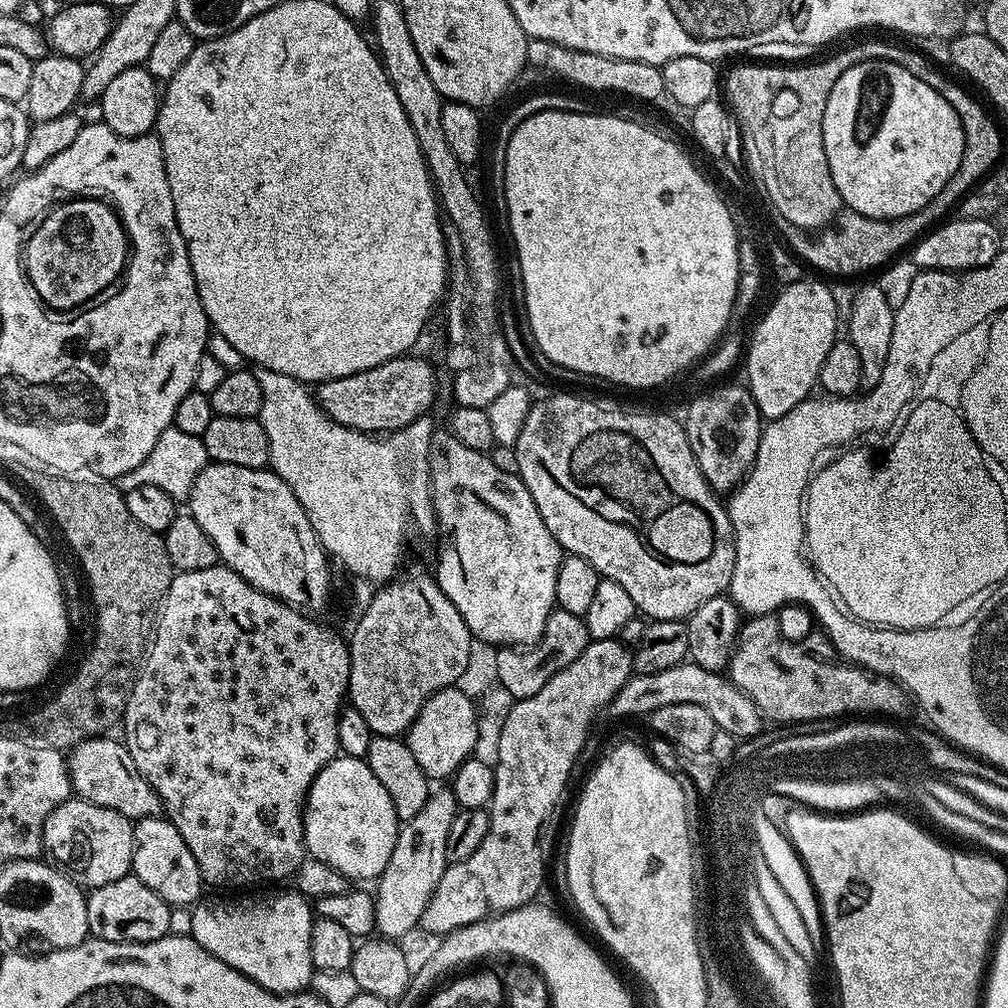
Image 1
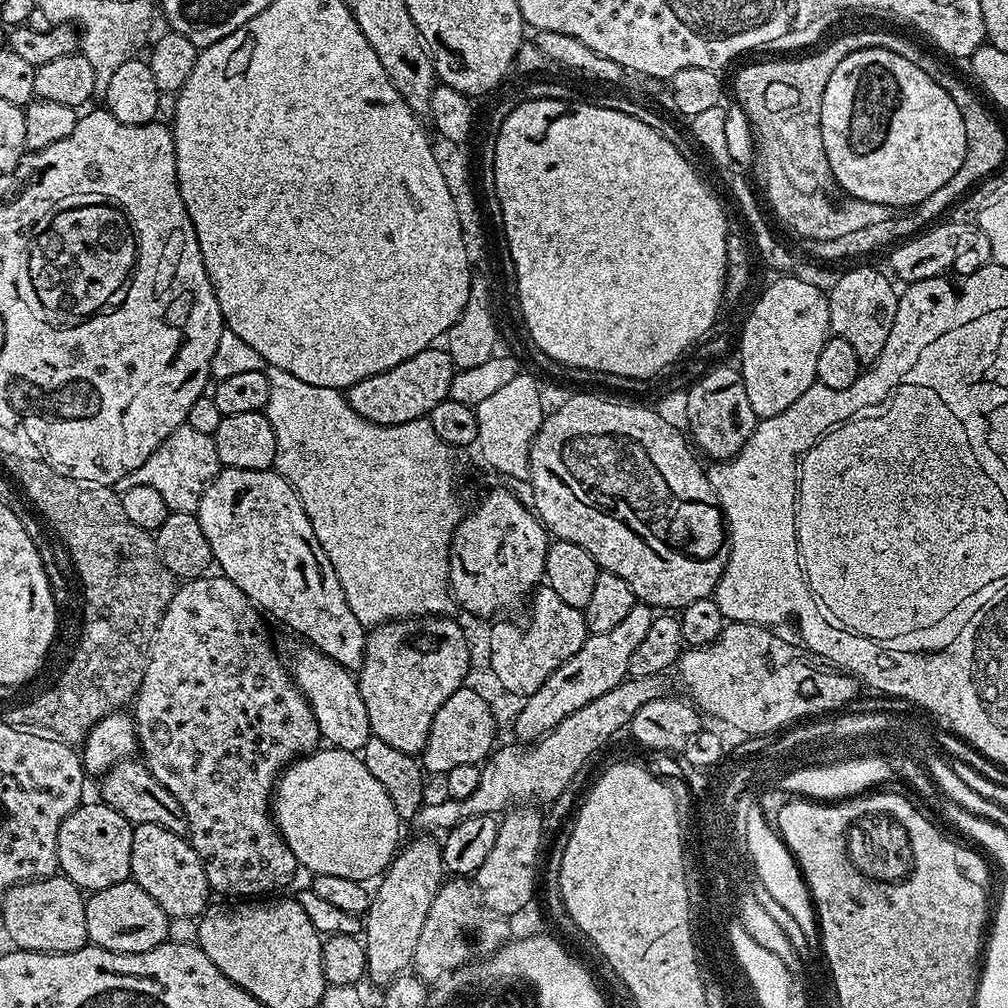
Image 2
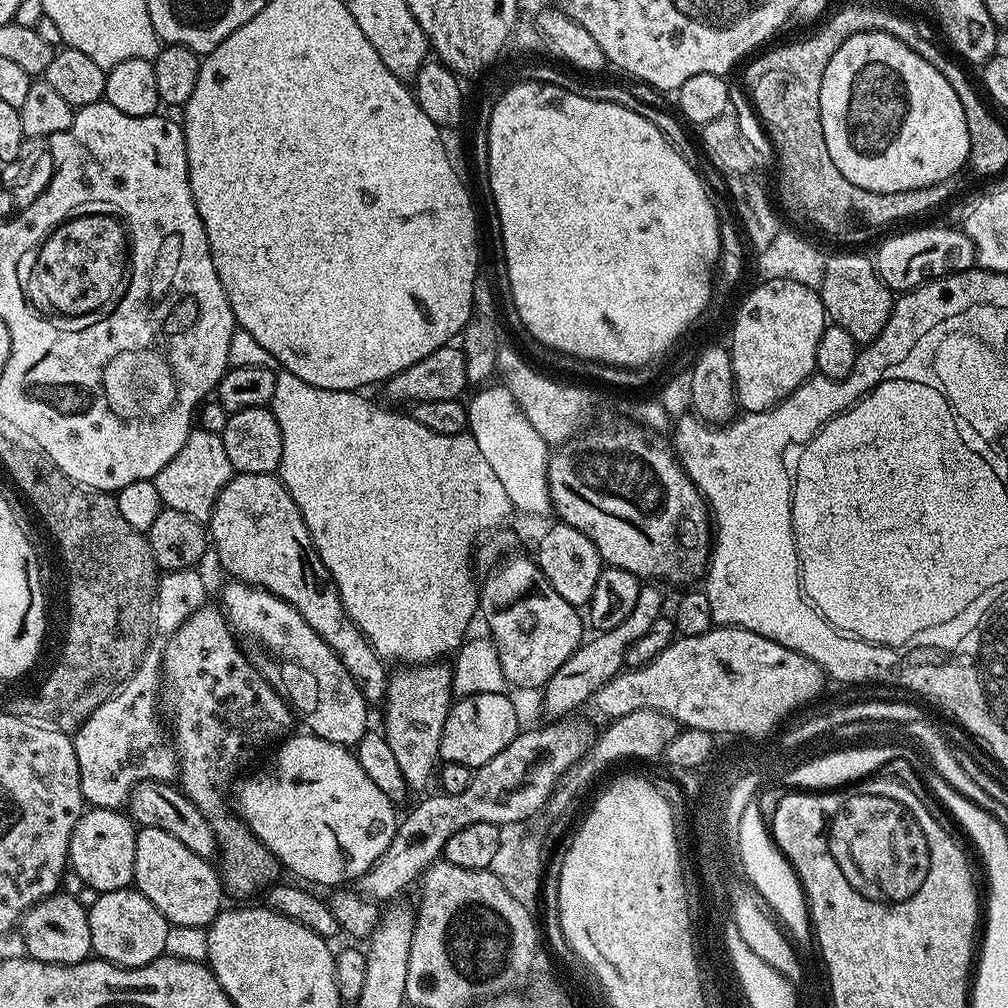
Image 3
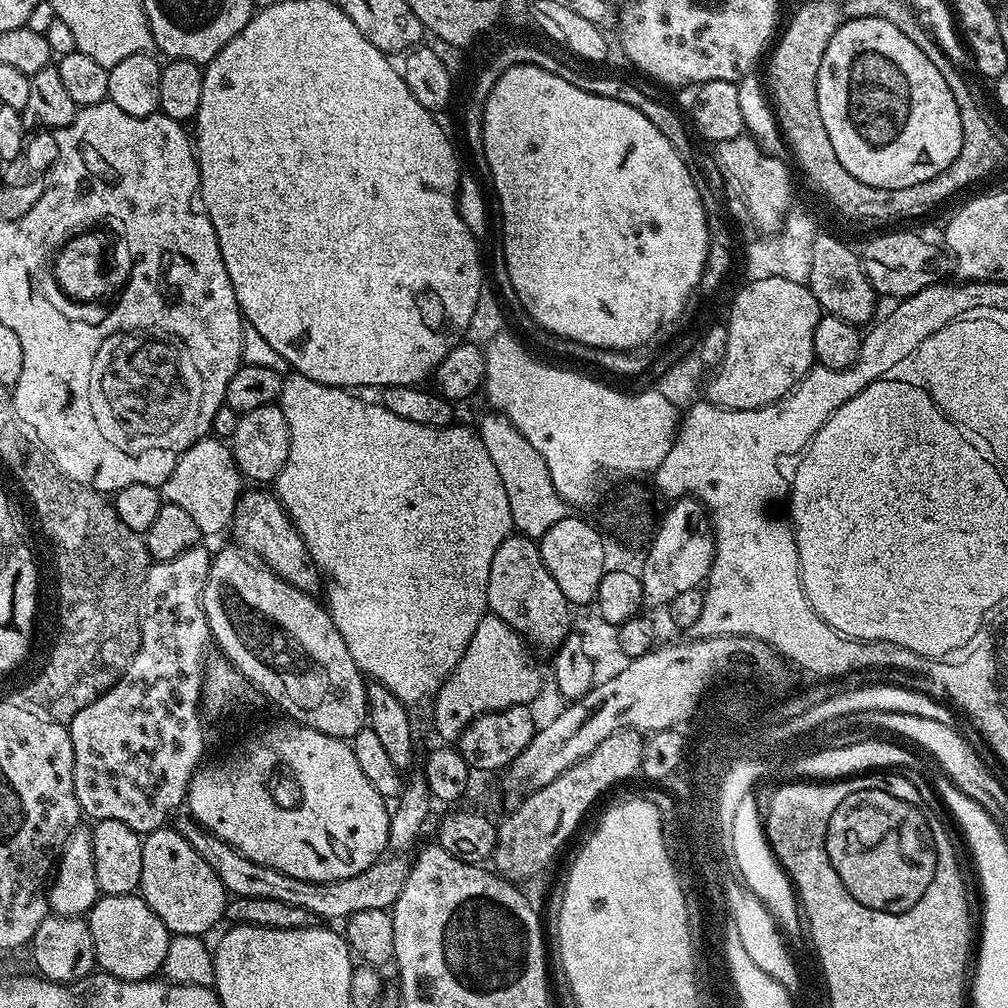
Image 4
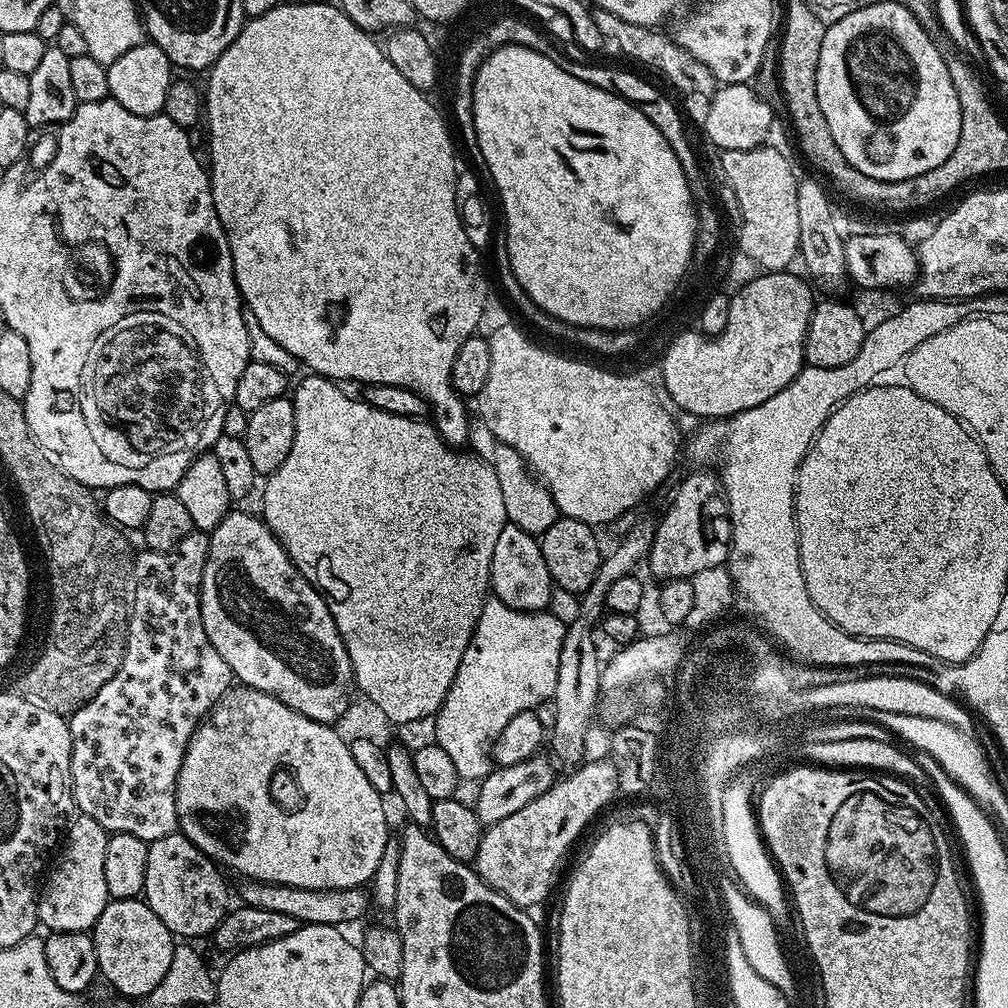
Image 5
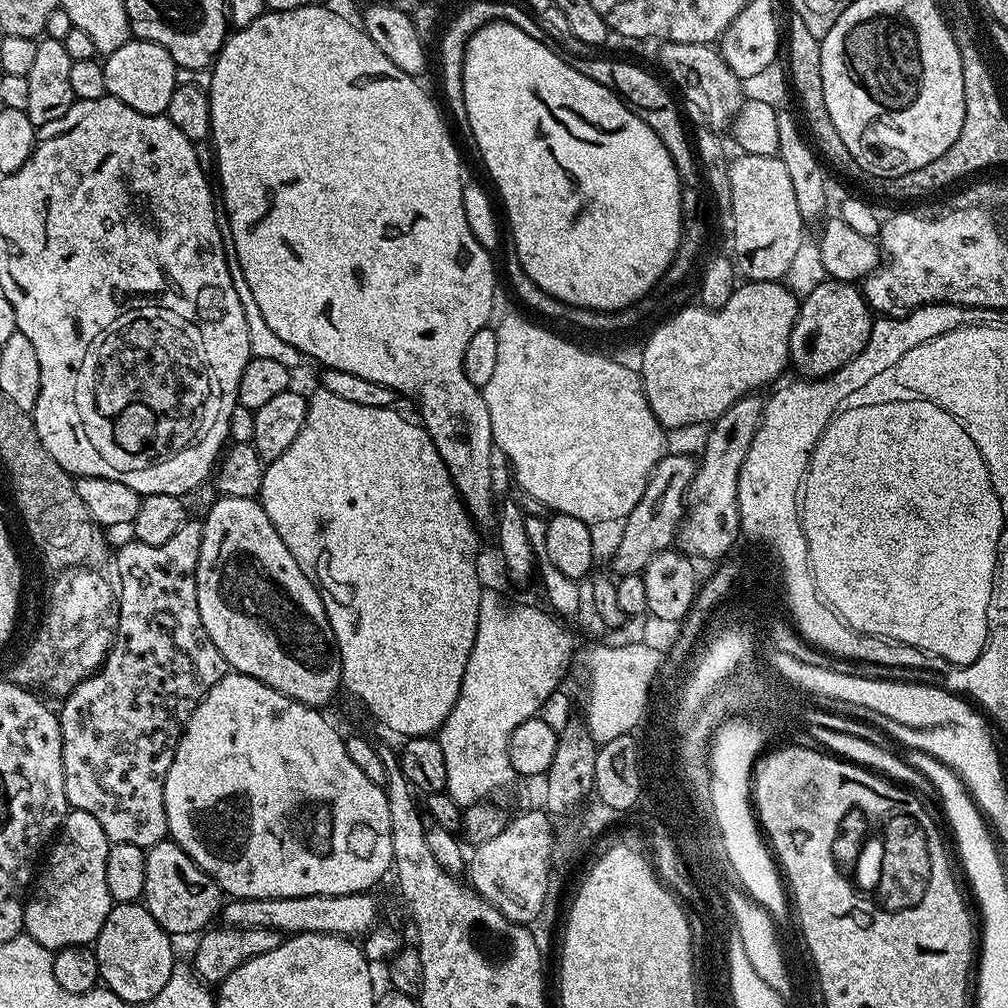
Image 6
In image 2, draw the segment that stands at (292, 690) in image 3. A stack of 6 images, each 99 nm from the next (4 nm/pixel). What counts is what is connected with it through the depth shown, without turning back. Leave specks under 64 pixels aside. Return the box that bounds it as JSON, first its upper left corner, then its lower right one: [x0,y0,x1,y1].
[290,647,372,753]

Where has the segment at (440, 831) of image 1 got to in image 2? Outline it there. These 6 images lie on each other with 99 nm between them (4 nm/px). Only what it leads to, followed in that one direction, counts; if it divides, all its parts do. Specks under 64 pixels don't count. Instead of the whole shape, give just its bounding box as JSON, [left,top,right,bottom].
[362,834,446,986]

